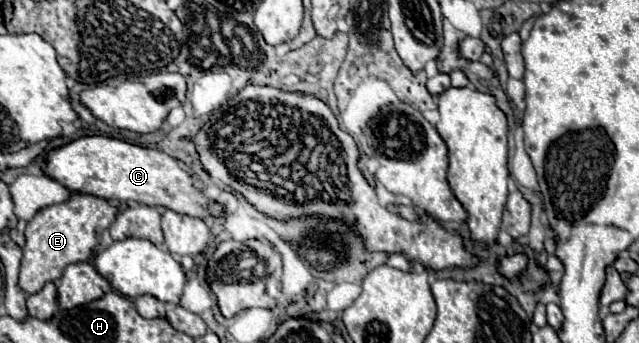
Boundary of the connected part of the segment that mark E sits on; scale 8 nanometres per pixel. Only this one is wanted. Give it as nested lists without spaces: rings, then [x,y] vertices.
[[[74,192],[62,204],[42,208],[26,226],[26,246],[20,266],[20,286],[28,294],[34,294],[46,282],[58,280],[68,264],[92,258],[98,248],[98,240],[102,238],[102,232],[110,228],[118,212],[120,210],[112,206],[108,200],[80,192]]]

